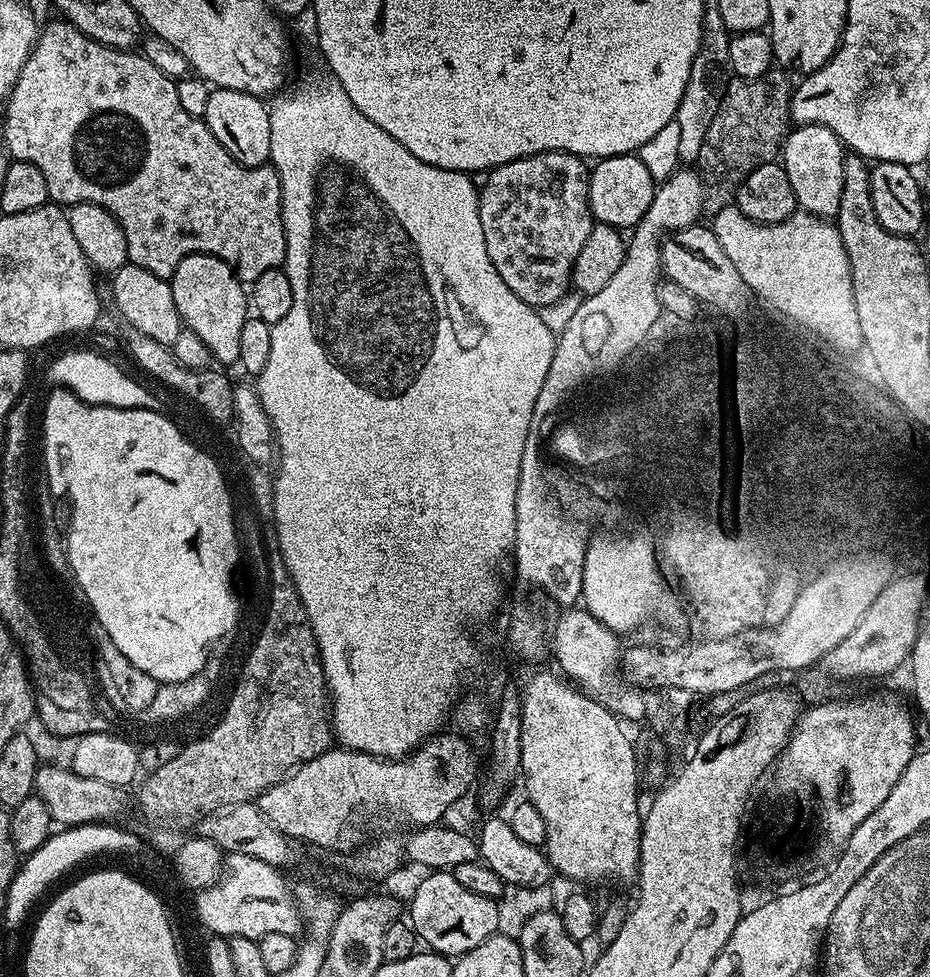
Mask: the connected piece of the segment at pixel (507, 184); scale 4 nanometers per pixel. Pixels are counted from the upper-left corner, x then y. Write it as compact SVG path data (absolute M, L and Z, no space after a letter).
M543 152L514 162L499 164L483 177L480 193L482 238L486 238L486 254L494 262L494 270L531 308L545 310L570 292L572 268L593 226L588 177L590 168L581 157L569 152Z

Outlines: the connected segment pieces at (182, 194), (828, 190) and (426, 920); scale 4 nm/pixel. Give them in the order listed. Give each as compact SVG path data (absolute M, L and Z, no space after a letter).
M63 18L54 20L45 23L40 31L40 37L32 47L30 58L26 58L26 66L22 66L22 74L18 82L14 82L12 91L6 97L8 105L4 108L4 142L9 152L7 155L12 160L25 160L38 166L38 170L42 170L42 178L46 178L49 201L57 206L90 202L114 214L114 218L126 234L129 261L142 266L142 270L150 270L150 274L171 278L178 262L182 262L182 258L198 255L217 256L232 267L232 271L241 282L251 286L262 274L266 274L266 270L281 267L286 254L286 234L280 209L280 179L276 169L271 166L247 168L239 164L228 153L226 146L222 146L222 142L218 142L214 134L210 134L201 117L186 114L182 102L178 102L176 81L162 74L162 70L158 70L158 66L154 66L154 62L147 60L139 51L100 44L84 36L67 20Z
M802 124L793 127L784 138L782 145L782 163L786 170L786 178L790 178L790 186L794 189L797 205L811 216L835 218L838 204L842 202L842 170L846 149L836 135L821 124Z
M434 870L414 894L410 907L410 923L417 937L423 943L425 940L428 943L425 945L441 956L465 956L470 950L474 950L474 946L482 946L486 938L497 935L498 932L497 901L482 898L482 894L474 894L474 890L466 890L466 886L461 886L458 878L454 878L448 870Z

